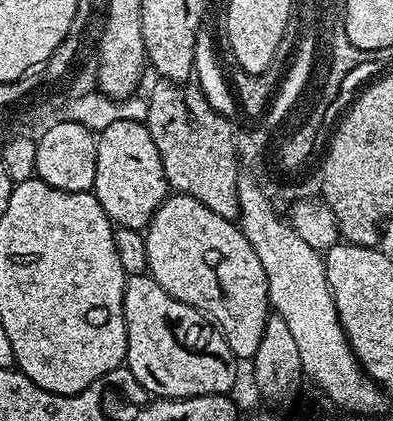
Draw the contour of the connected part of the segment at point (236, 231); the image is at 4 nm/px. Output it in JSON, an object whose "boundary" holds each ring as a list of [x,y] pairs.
{"boundary":[[[169,195],[162,206],[158,206],[144,232],[144,259],[152,279],[162,286],[162,290],[166,290],[166,294],[186,302],[191,308],[197,308],[211,318],[226,338],[237,361],[251,361],[254,350],[258,350],[258,342],[262,342],[262,330],[266,330],[270,305],[266,270],[262,270],[262,262],[239,223],[214,214],[214,210],[202,206],[198,198]]]}

